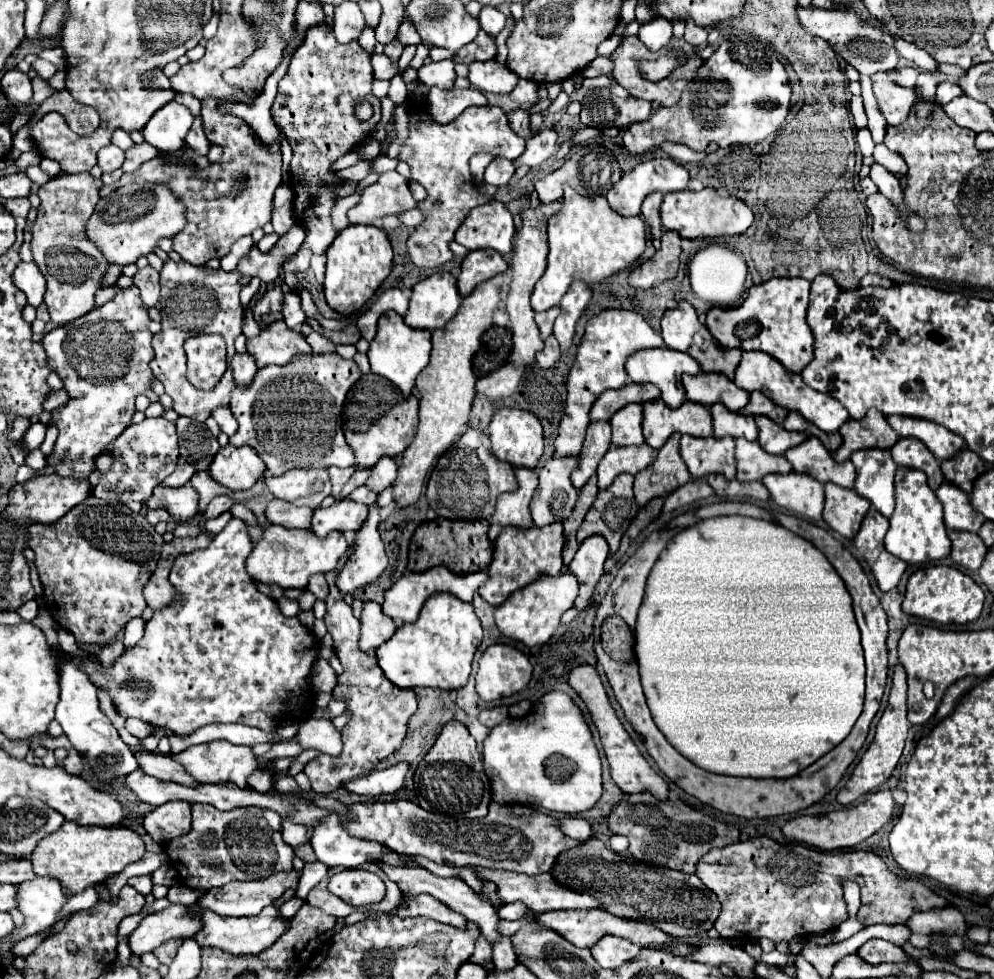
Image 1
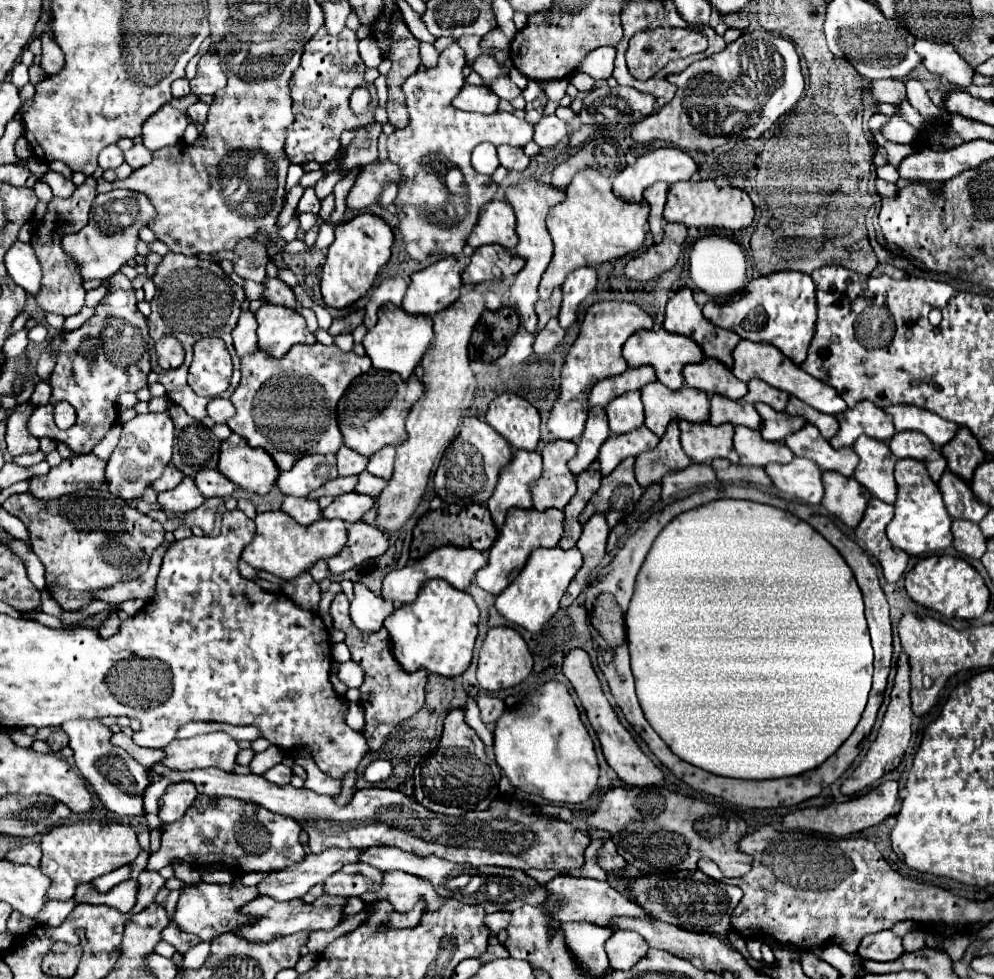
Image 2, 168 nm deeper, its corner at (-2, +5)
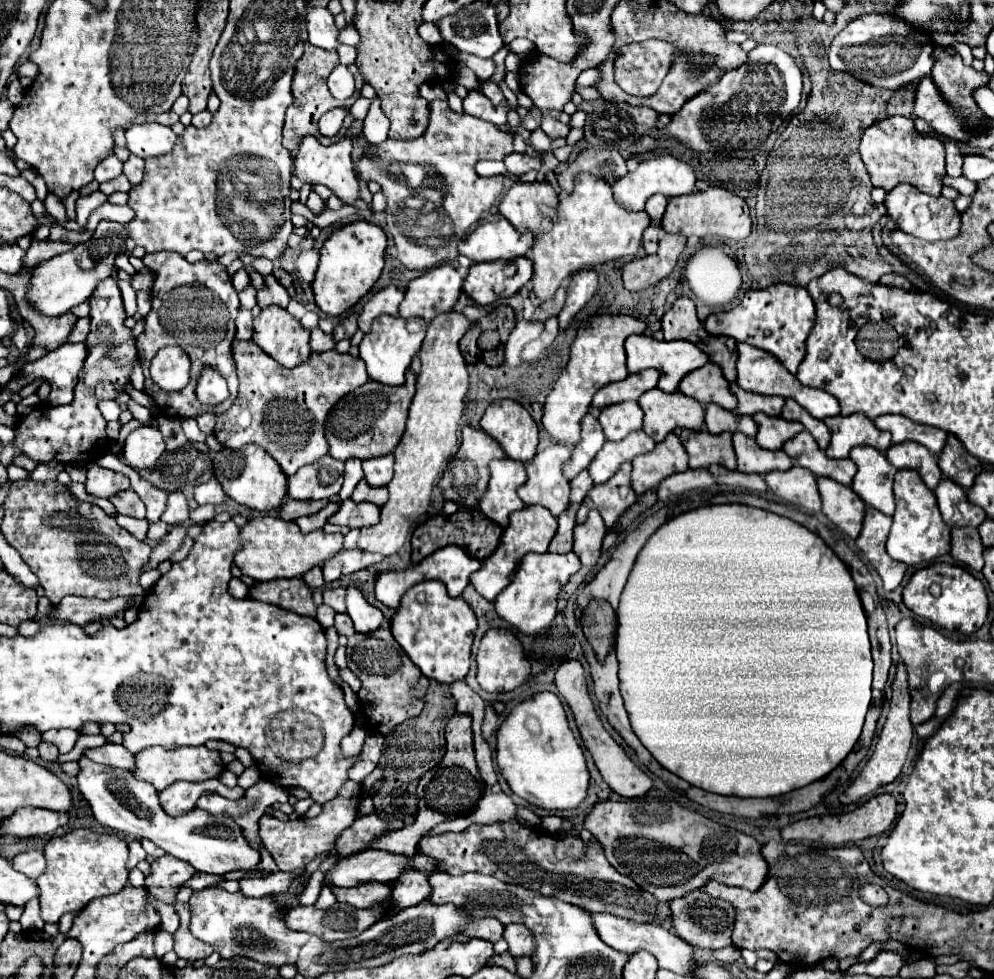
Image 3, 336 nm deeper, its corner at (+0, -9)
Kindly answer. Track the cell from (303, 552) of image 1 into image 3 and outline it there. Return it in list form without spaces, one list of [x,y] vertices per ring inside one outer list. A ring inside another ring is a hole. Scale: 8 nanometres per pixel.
[[[260,517],[248,521],[242,529],[242,549],[236,553],[234,563],[240,567],[242,575],[248,575],[260,583],[274,579],[300,577],[316,565],[324,565],[328,559],[340,553],[344,543],[342,533],[324,533],[322,529],[302,535],[294,521],[284,521],[278,517]]]

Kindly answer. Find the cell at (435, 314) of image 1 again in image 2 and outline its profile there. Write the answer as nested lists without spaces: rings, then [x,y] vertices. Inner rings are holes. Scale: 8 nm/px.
[[[444,257],[410,277],[402,309],[410,315],[434,315],[450,307],[462,287],[460,265],[454,257]]]

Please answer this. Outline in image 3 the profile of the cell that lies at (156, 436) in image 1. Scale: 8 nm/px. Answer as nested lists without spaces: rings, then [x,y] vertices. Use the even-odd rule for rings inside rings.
[[[138,427],[126,437],[122,459],[134,469],[154,469],[164,451],[166,447],[158,427]]]

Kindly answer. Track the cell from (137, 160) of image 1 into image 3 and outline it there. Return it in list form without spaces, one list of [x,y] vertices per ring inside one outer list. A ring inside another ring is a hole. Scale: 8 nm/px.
[[[130,155],[130,159],[124,163],[124,175],[130,179],[132,185],[142,183],[142,179],[144,179],[144,161],[136,155]]]

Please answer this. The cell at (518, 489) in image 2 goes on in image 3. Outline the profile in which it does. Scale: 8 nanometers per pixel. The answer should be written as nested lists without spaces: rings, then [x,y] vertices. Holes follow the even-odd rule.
[[[500,459],[490,463],[488,491],[480,501],[480,511],[500,527],[508,525],[508,515],[526,507],[516,489],[526,483],[526,467],[520,461]]]

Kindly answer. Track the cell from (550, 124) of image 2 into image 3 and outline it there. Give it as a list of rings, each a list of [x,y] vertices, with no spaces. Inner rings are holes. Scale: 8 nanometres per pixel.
[[[544,117],[544,119],[542,119],[542,131],[544,131],[550,139],[566,137],[566,135],[568,135],[568,129],[570,129],[570,125],[560,123],[558,119],[552,119],[552,117]]]

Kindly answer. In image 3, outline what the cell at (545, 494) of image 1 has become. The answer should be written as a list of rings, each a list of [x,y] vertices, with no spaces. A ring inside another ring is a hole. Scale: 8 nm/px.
[[[550,445],[536,453],[532,461],[524,463],[528,481],[518,489],[520,499],[530,505],[546,507],[554,517],[558,517],[568,507],[568,479],[562,473],[564,463],[570,459],[572,451],[566,445]]]

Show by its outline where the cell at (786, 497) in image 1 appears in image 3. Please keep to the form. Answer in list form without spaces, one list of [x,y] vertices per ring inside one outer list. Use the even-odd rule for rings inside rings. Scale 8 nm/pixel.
[[[792,467],[790,471],[770,471],[764,475],[774,495],[788,503],[794,503],[808,513],[818,513],[822,503],[816,487],[816,477],[804,467]]]

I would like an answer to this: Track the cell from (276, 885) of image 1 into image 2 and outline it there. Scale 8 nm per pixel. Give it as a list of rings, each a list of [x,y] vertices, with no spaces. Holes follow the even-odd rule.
[[[326,849],[318,855],[308,855],[302,863],[272,871],[260,885],[260,895],[268,895],[276,901],[290,901],[304,897],[316,883],[326,881],[332,873],[340,871],[348,863],[358,863],[360,849]]]

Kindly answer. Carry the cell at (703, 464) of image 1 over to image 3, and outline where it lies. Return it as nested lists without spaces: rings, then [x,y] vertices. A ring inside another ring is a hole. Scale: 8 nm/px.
[[[678,429],[676,435],[680,437],[688,457],[690,457],[690,469],[706,469],[712,463],[718,463],[726,469],[736,469],[732,433],[710,435],[708,431]]]

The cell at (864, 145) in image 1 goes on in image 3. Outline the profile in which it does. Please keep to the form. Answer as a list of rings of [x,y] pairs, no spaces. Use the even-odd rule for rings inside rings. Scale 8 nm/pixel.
[[[944,175],[944,177],[942,177],[942,185],[952,187],[952,189],[956,189],[956,191],[962,193],[962,195],[970,195],[970,193],[974,191],[974,185],[976,185],[976,183],[968,181],[968,179],[964,179],[964,177],[954,179],[954,177],[950,177],[950,175]]]

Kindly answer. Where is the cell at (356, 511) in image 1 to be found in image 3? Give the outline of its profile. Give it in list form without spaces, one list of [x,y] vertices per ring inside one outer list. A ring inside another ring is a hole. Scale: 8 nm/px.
[[[352,499],[340,501],[340,509],[328,519],[328,523],[344,525],[348,529],[362,529],[378,523],[380,509],[372,503],[354,503]]]

